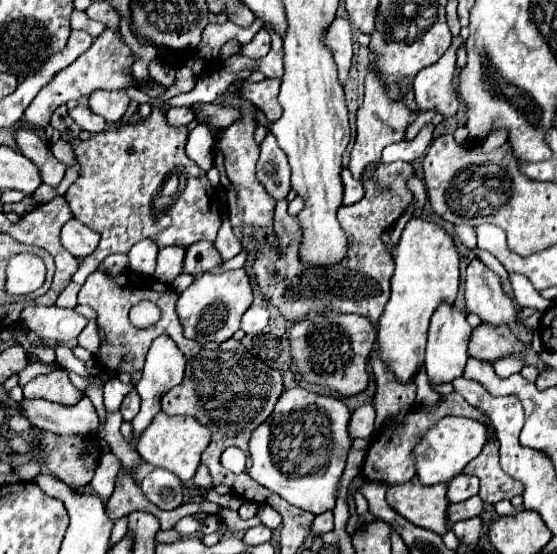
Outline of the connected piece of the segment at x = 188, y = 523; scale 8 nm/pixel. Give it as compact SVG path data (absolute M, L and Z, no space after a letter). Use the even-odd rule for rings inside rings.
M185 516L185 518L181 518L181 520L173 526L173 530L175 530L179 536L189 536L189 534L193 534L193 532L199 530L199 522L197 522L195 518L191 518L191 516Z

